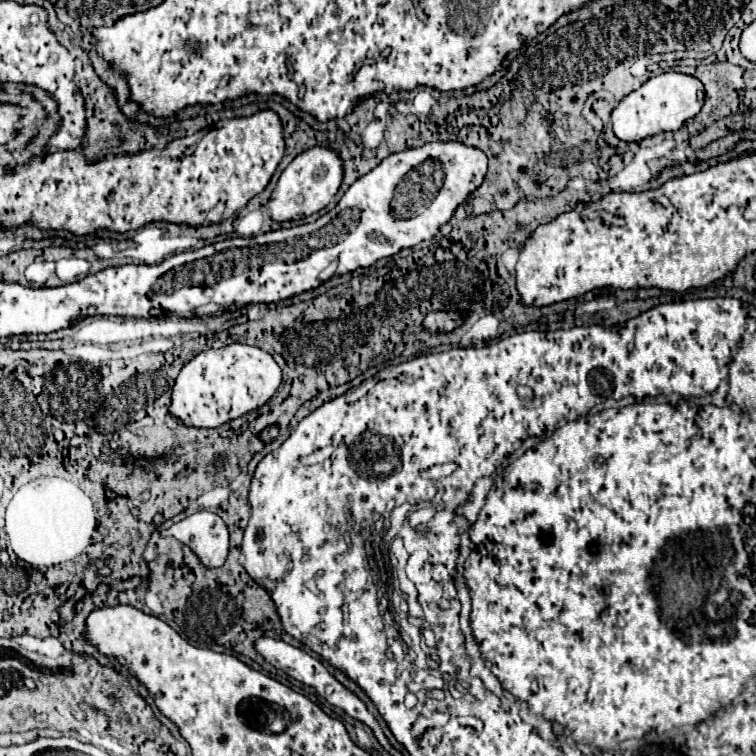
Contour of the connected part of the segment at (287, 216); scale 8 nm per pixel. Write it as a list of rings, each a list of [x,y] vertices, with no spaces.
[[[314,147],[300,153],[282,171],[278,185],[272,191],[272,197],[268,201],[272,221],[290,223],[304,217],[312,217],[314,213],[322,211],[332,201],[332,197],[340,189],[340,183],[342,183],[342,159],[338,157],[338,153],[324,147]]]

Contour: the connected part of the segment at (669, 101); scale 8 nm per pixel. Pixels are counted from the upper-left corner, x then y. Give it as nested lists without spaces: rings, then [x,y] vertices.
[[[662,73],[648,79],[640,89],[626,95],[612,111],[614,135],[626,143],[640,143],[646,137],[678,131],[688,119],[696,117],[704,105],[704,85],[690,75],[682,73]]]

